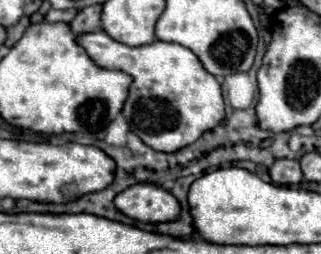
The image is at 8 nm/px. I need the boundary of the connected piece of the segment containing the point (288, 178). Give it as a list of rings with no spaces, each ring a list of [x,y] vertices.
[[[289,158],[275,160],[275,164],[269,168],[269,176],[279,186],[297,186],[303,180],[299,162],[289,160]]]

